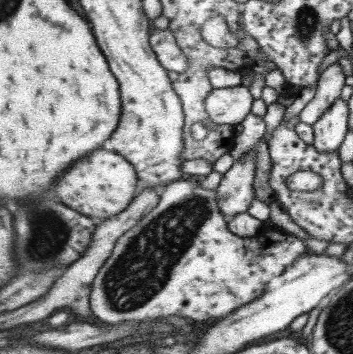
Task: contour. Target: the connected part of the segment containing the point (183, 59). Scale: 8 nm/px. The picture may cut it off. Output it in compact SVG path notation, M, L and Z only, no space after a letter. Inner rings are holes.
M170 28L167 30L154 29L151 43L160 63L171 72L183 74L189 68L189 58L179 48L175 34Z

